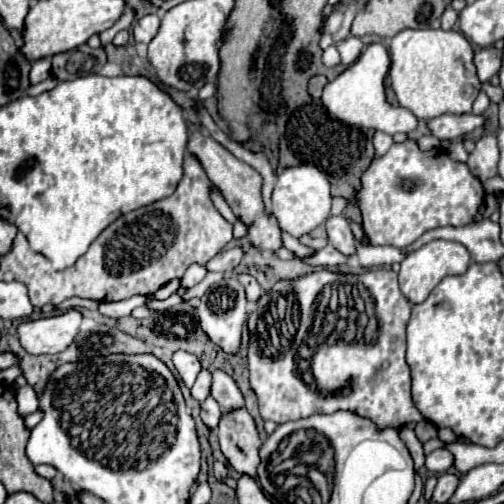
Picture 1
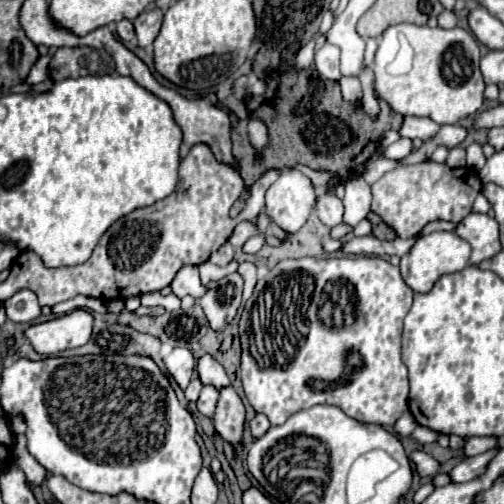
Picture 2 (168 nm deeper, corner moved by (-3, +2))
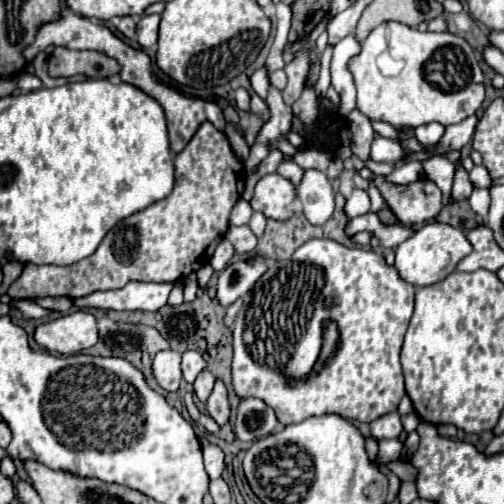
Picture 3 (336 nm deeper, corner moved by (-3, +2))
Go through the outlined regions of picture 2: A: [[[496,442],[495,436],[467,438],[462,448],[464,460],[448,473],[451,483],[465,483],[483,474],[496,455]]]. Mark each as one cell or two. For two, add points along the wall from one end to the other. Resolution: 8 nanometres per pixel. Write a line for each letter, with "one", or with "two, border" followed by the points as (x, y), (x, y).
A: two, border (493, 448), (473, 456), (464, 457)

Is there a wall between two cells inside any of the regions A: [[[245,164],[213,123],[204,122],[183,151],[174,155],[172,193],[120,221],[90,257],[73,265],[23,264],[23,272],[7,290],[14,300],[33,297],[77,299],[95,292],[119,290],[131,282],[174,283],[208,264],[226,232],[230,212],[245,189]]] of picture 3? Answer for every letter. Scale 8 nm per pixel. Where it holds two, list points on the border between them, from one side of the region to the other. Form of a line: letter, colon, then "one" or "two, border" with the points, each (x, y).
A: one

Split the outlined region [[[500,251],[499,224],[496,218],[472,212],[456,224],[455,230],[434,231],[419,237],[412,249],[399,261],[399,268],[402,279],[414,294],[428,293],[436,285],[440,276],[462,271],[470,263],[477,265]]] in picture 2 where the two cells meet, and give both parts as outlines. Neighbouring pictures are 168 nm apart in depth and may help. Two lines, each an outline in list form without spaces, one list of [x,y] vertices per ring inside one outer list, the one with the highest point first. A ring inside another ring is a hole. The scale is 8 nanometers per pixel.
[[[470,213],[456,224],[455,233],[471,246],[472,265],[490,259],[501,251],[499,224],[496,218],[487,214]]]
[[[455,230],[434,231],[424,234],[413,244],[412,249],[399,261],[400,273],[406,285],[415,293],[428,293],[433,289],[440,276],[462,271],[470,264],[471,246],[456,235]]]

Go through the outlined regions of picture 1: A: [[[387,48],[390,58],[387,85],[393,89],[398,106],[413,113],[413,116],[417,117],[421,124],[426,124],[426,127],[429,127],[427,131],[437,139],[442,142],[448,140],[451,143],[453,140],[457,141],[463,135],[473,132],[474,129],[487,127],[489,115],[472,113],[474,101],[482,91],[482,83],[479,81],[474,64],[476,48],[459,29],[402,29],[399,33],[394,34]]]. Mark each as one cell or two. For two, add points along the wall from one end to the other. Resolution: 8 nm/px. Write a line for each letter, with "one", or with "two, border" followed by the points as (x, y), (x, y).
A: two, border (471, 113), (446, 113), (435, 116), (426, 124)

